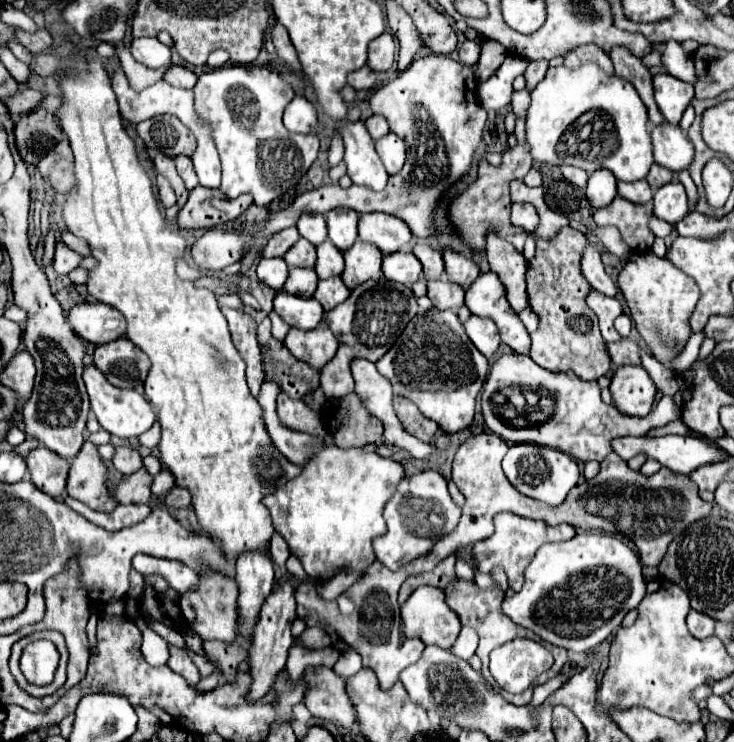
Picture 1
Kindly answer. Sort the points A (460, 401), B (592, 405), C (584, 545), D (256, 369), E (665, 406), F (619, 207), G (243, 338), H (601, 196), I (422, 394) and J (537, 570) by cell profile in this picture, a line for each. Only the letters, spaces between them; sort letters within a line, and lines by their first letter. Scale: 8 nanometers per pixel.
A I
B E
C J
D G
F
H

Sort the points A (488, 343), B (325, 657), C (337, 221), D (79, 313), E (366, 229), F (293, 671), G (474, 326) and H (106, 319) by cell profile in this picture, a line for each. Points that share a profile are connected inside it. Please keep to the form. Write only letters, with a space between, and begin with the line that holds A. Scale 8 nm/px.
A G
B F
C
D H
E

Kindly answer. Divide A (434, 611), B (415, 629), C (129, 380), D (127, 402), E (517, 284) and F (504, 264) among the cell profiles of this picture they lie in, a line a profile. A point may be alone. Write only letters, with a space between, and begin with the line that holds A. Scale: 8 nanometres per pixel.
A B
C
D
E F

